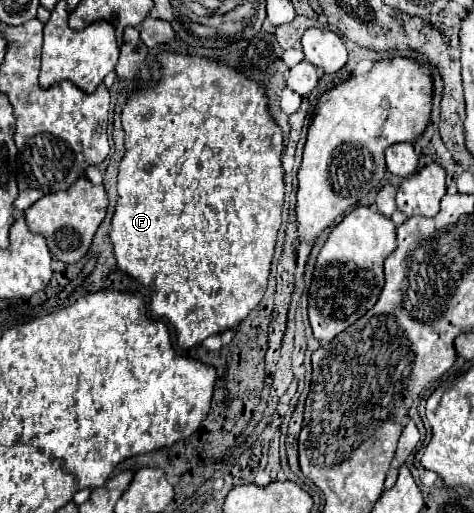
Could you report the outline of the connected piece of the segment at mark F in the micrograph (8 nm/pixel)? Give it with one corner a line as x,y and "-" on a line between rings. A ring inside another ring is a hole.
165,51
157,55
157,61
161,65
161,79
157,85
145,87
135,91
125,107
123,107
123,129
125,129
125,155
119,163
119,175
117,175
117,207
111,221
111,241
115,247
117,265
127,275
139,279
143,287
149,289
151,301
149,311
153,317
165,317
173,327
177,329
179,347
189,349
199,345
203,339
207,339
213,333
223,333
225,329
233,329
239,325
253,307
261,301
265,289
267,289
267,277
271,269
271,259
275,253
277,243
277,231
281,227
281,209
283,209
283,167
281,167
281,151
283,151
283,133
279,125
273,121
267,109
267,95
265,89
251,79
247,79
243,73
237,73
223,61
211,61
197,55
187,53
175,53

